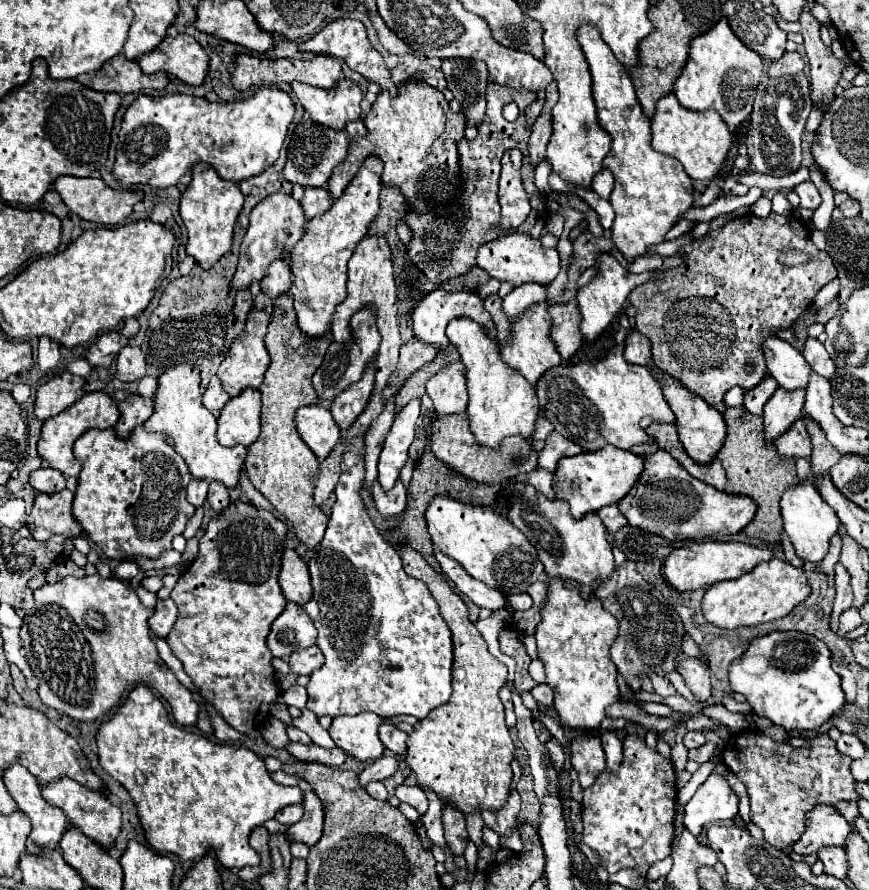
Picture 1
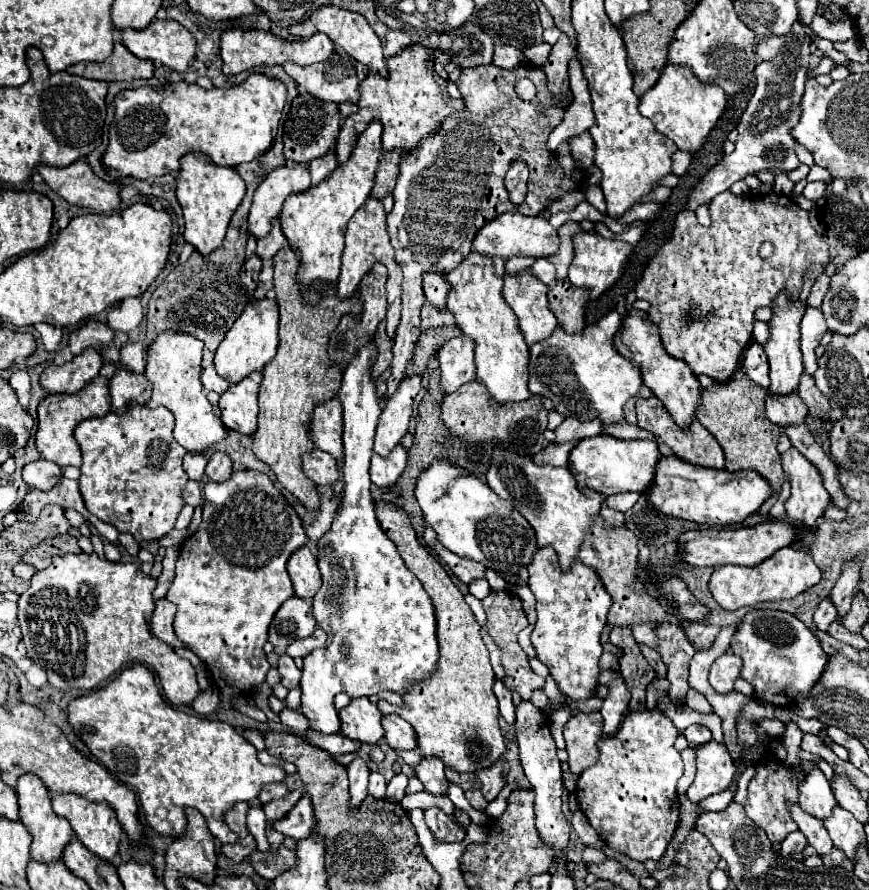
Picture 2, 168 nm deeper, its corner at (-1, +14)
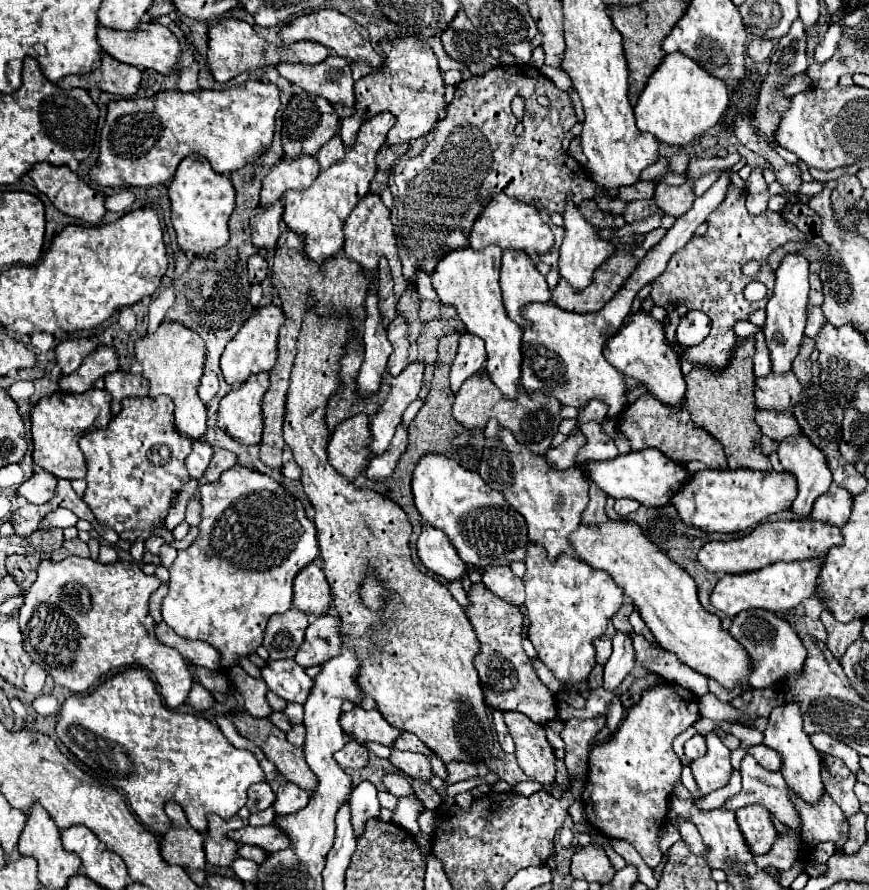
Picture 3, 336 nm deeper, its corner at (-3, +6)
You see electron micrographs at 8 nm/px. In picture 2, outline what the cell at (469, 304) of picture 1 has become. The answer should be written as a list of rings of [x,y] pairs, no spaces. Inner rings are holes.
[[[424,273],[422,277],[422,287],[426,301],[432,303],[438,309],[446,307],[446,295],[448,295],[448,283],[440,273]]]

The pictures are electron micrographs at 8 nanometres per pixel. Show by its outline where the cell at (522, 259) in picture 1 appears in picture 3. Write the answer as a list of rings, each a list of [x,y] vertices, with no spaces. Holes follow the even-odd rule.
[[[504,195],[488,197],[486,209],[480,213],[480,217],[476,219],[470,231],[470,247],[486,249],[488,245],[496,245],[502,251],[524,251],[532,259],[538,259],[540,255],[548,253],[548,249],[554,245],[554,233],[540,219],[540,213],[532,205],[524,205],[520,201],[506,201],[502,205],[502,199],[510,199],[510,197]]]

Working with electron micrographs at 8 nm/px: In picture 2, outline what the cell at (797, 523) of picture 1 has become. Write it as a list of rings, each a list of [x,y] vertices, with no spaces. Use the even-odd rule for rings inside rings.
[[[794,447],[782,453],[782,467],[790,475],[792,485],[792,495],[786,501],[788,517],[806,527],[816,527],[816,521],[830,505],[830,495],[822,485],[820,471]]]

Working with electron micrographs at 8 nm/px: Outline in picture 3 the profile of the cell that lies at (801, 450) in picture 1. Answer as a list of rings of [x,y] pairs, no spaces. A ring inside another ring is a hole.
[[[770,373],[764,379],[756,379],[756,405],[766,411],[794,411],[794,405],[802,401],[804,391],[794,373],[774,375]]]

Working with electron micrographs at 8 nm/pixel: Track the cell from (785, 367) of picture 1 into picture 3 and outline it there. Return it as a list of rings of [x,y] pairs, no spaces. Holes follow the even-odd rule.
[[[740,321],[738,325],[734,325],[734,331],[736,331],[736,335],[738,337],[742,337],[742,339],[748,339],[748,337],[754,337],[758,331],[762,331],[760,327],[756,327],[756,325],[752,325],[750,321]]]

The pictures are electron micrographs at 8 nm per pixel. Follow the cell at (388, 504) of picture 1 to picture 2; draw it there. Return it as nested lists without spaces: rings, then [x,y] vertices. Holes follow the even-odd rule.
[[[396,445],[396,449],[392,449],[388,457],[380,457],[374,453],[370,461],[370,481],[376,487],[392,487],[392,483],[396,483],[396,479],[404,471],[406,459],[408,455],[402,445]]]

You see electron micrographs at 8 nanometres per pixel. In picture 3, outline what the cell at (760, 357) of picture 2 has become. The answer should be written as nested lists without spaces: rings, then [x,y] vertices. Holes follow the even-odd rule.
[[[762,331],[754,337],[756,339],[756,355],[754,355],[754,375],[756,377],[766,377],[770,373],[770,353],[764,343]]]

